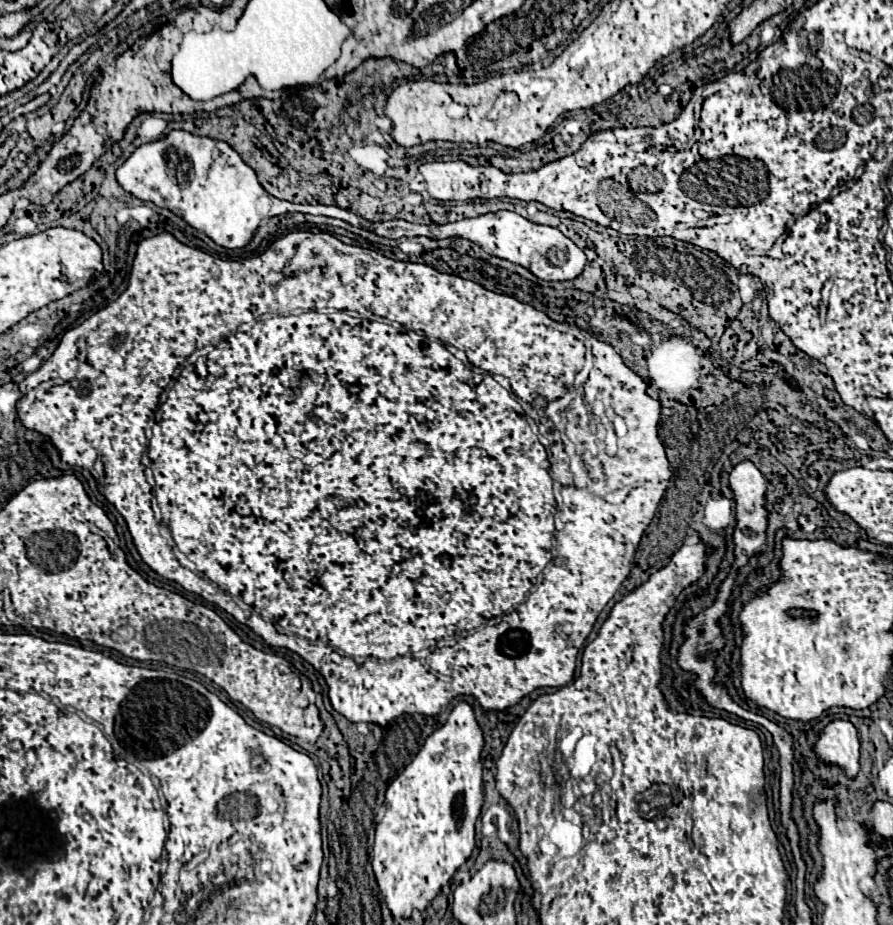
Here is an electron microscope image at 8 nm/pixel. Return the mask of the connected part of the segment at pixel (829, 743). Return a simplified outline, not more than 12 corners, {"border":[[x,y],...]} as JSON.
{"border":[[832,721],[818,739],[818,755],[856,777],[858,733]]}

